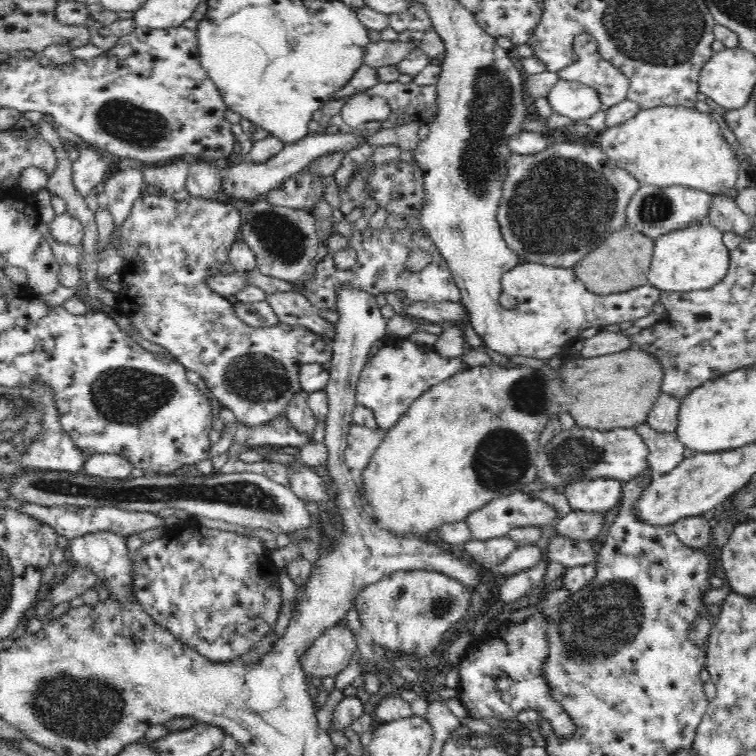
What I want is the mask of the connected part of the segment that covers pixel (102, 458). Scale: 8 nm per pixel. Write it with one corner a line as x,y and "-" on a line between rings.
102,453
86,457
82,471
88,476
122,480
131,477
132,468
122,455

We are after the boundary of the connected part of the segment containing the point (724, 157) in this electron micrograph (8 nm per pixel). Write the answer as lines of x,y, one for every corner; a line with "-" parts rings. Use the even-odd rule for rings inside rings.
679,105
641,109
623,124
608,127
595,140
616,166
630,172
640,183
660,188
684,185
721,195
734,188
741,166
711,114

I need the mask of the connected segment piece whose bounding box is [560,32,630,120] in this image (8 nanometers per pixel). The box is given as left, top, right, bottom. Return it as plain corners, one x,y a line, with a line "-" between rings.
576,34
574,38
574,53
577,60
564,70
560,70
561,80
582,82
592,86
602,100
600,114
596,114
592,120
602,116
612,106
624,102
630,90
629,80
621,71
604,60
596,51
591,34

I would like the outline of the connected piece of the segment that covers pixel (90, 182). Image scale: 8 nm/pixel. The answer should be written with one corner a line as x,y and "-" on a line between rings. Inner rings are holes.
92,147
78,148
78,158
72,164
72,178
78,194
86,197
95,191
113,167
108,156

